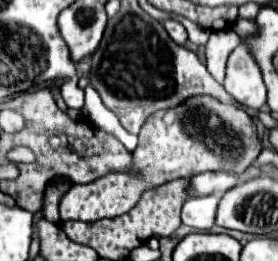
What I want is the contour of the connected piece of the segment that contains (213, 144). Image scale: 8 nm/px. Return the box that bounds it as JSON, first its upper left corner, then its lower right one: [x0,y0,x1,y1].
[60,95,262,221]

